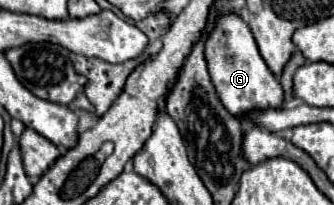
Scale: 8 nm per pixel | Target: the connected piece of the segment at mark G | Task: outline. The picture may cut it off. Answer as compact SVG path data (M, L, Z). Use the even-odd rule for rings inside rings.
M220 16L218 26L206 40L206 60L210 78L216 86L216 92L224 104L224 108L236 116L240 110L278 110L284 102L284 92L276 76L270 72L266 62L262 60L256 40L248 28L248 24L236 16Z

